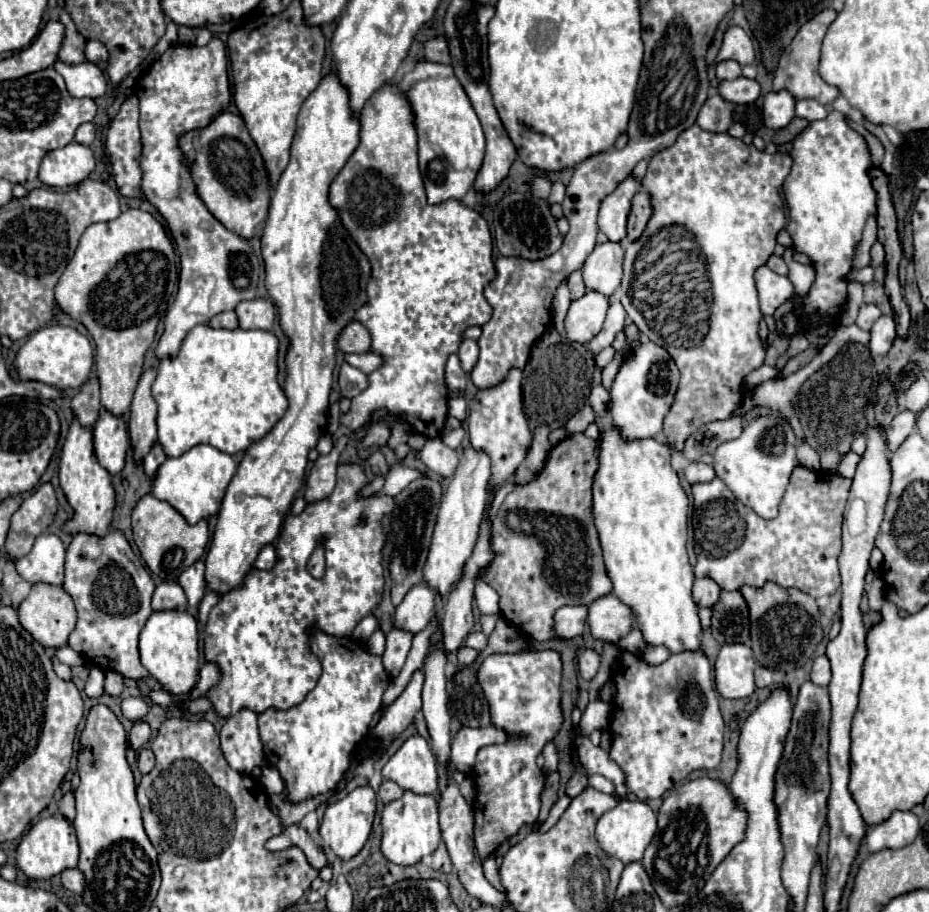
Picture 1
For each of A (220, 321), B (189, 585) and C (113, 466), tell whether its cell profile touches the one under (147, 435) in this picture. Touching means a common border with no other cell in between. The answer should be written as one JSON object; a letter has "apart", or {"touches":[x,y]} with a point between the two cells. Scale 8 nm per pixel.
{"A":"apart","B":"apart","C":{"touches":[127,432]}}

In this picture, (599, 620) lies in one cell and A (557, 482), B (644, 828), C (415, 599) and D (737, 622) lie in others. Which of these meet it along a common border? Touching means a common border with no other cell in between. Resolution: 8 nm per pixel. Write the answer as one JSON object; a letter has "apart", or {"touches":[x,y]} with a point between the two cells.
{"A":{"touches":[600,596]},"B":"apart","C":"apart","D":"apart"}

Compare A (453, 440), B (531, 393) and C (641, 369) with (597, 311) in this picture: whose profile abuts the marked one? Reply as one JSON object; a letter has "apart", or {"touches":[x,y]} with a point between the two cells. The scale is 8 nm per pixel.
{"A":"apart","B":{"touches":[574,342]},"C":"apart"}

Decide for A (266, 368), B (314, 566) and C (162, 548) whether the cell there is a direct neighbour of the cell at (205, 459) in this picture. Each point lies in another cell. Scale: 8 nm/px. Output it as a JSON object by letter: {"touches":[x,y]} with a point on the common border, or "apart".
{"A":{"touches":[199,444]},"B":"apart","C":{"touches":[176,510]}}

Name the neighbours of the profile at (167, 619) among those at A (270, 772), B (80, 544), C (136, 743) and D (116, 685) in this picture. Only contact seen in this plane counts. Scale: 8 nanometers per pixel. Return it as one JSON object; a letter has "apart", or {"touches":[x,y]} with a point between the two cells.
{"A":"apart","B":{"touches":[138,647]},"C":"apart","D":"apart"}

